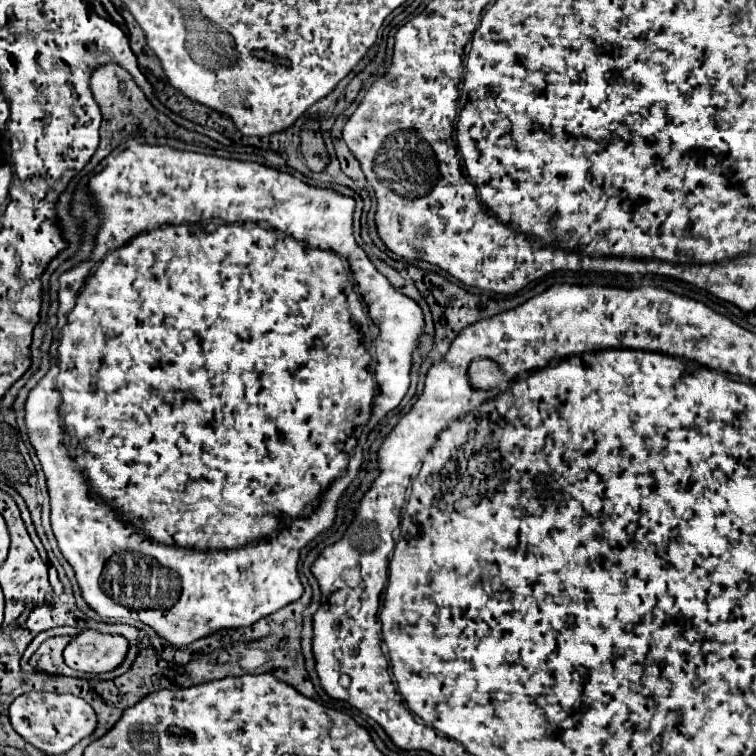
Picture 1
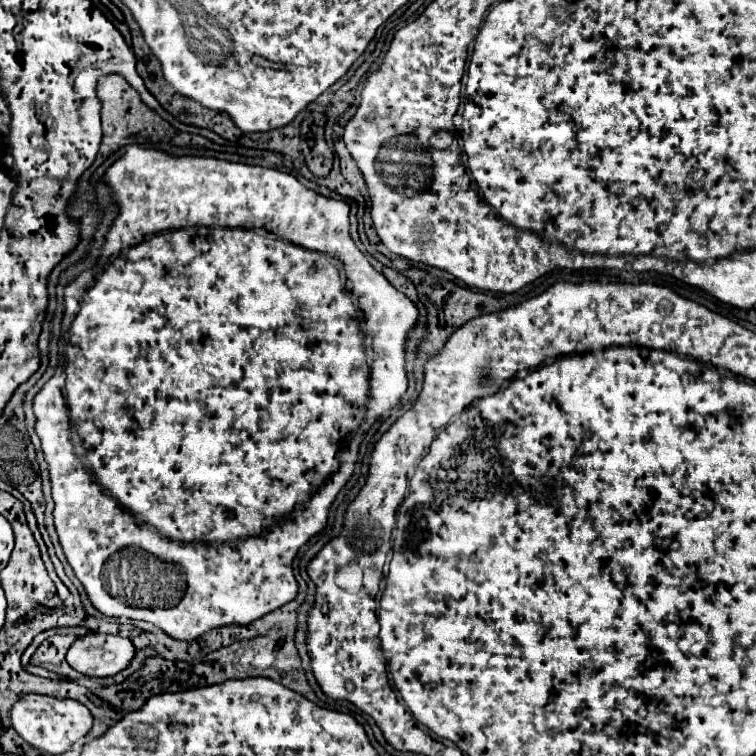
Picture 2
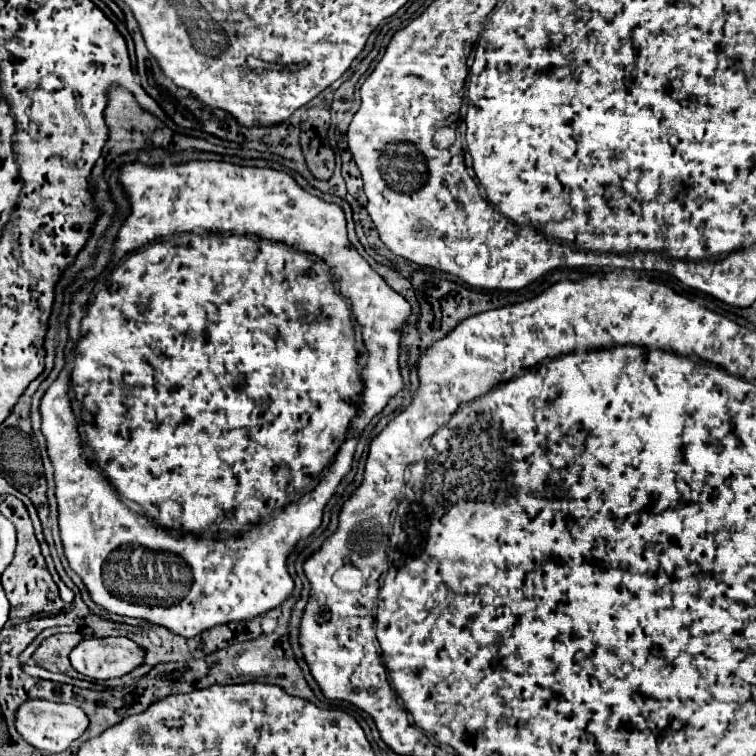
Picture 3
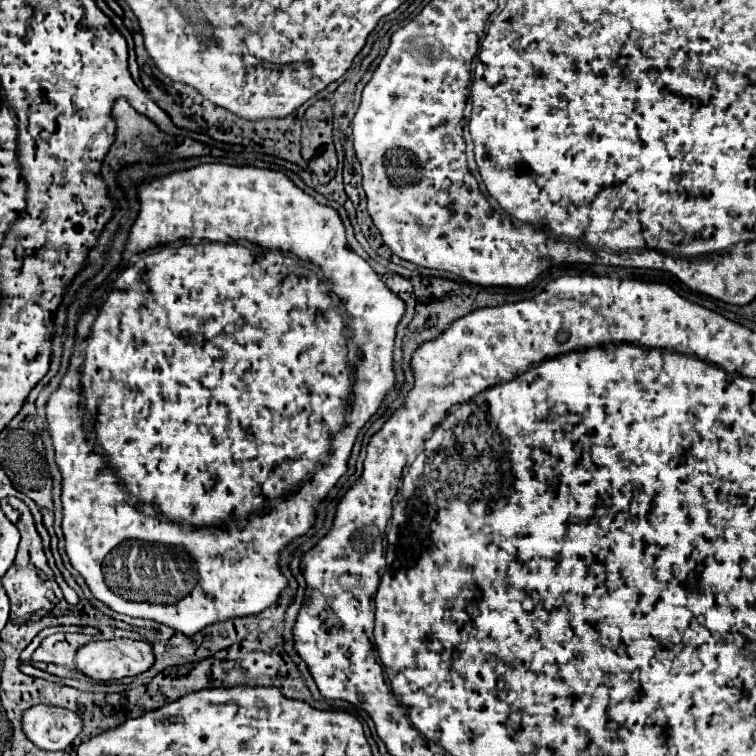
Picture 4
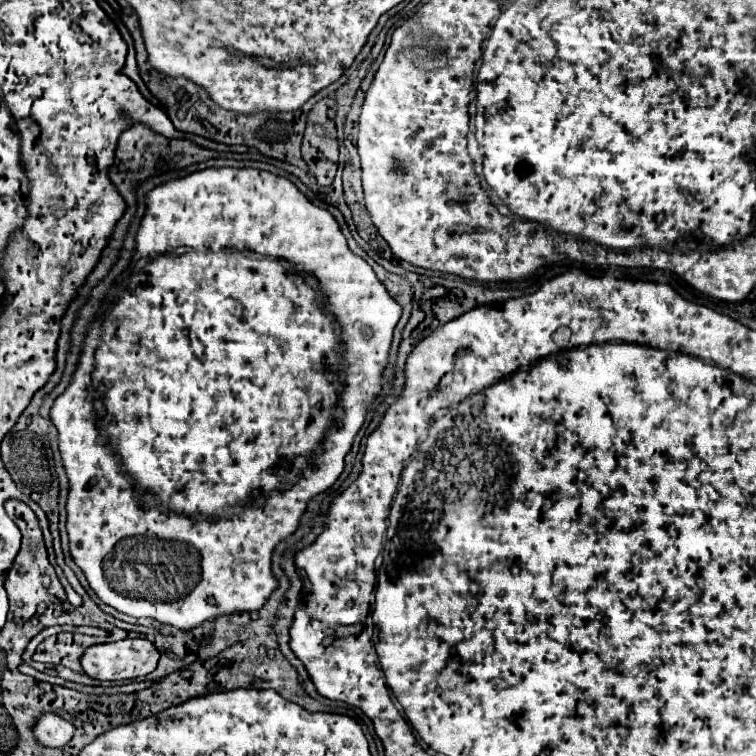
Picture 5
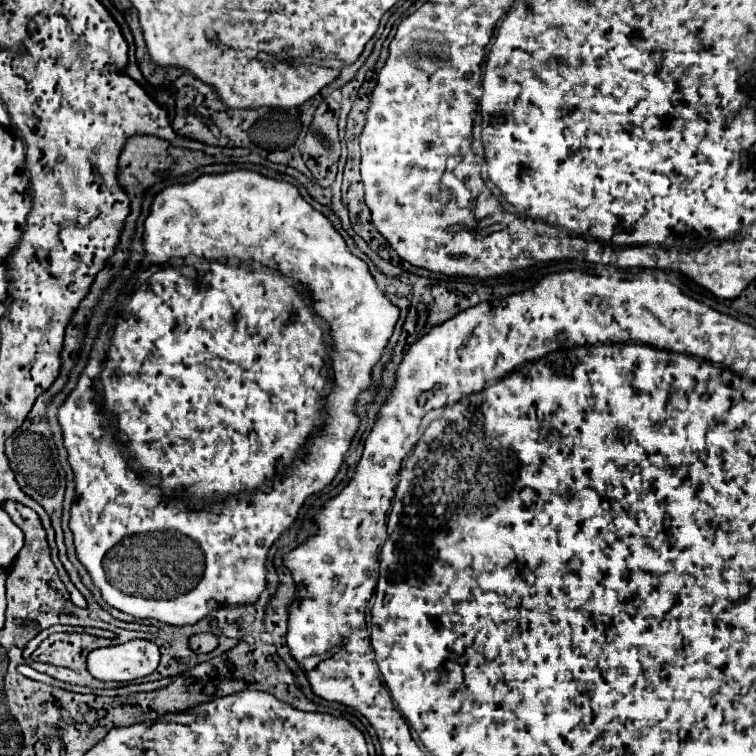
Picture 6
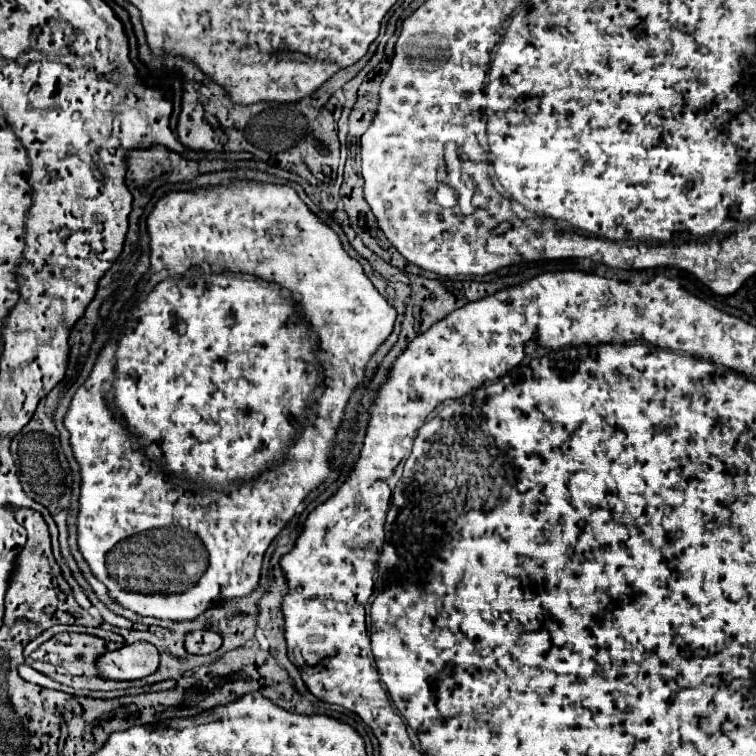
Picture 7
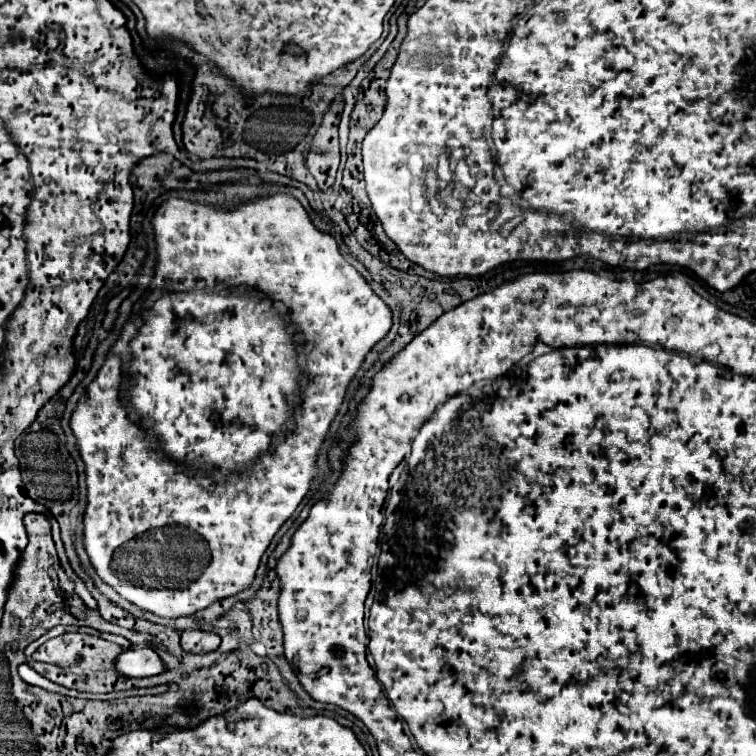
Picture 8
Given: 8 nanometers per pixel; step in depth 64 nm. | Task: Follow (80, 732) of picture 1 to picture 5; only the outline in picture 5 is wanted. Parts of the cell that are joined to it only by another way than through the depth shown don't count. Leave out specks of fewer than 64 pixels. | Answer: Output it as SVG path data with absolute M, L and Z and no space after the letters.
M42 714L34 726L34 736L44 746L60 748L68 744L74 734L74 724L70 720L62 720L56 714Z

